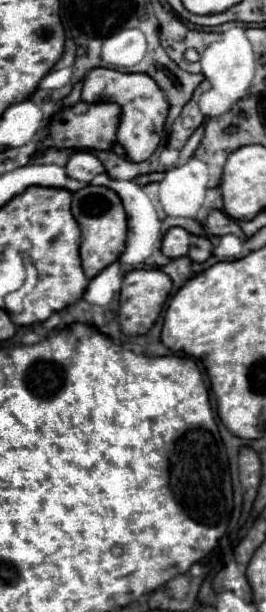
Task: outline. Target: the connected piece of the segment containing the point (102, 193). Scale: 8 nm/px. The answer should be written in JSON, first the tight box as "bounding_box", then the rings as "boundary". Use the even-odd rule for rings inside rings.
{"bounding_box":[71,186,127,278],"boundary":[[[85,186],[73,194],[71,212],[81,228],[81,262],[87,278],[95,278],[103,268],[117,262],[125,248],[127,236],[127,216],[121,198],[103,186]]]}

